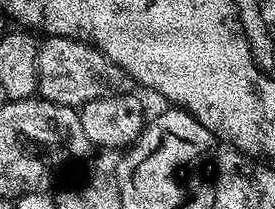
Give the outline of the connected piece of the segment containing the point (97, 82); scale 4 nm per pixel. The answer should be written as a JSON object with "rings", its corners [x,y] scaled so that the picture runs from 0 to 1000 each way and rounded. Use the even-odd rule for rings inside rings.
{"rings":[[[185,172],[145,196],[135,392],[145,474],[287,526],[345,469],[480,445],[487,421],[491,388],[469,368],[462,335],[411,306],[404,278],[345,220],[225,172]]]}

